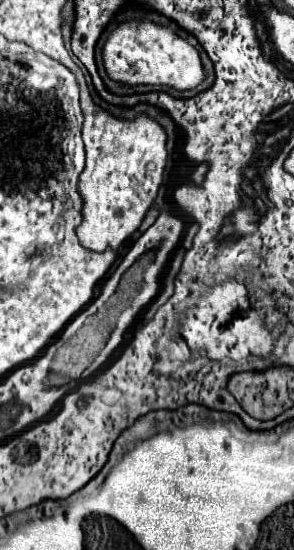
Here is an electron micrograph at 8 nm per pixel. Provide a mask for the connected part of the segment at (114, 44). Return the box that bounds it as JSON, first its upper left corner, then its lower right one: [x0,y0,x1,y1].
[103,22,203,90]

